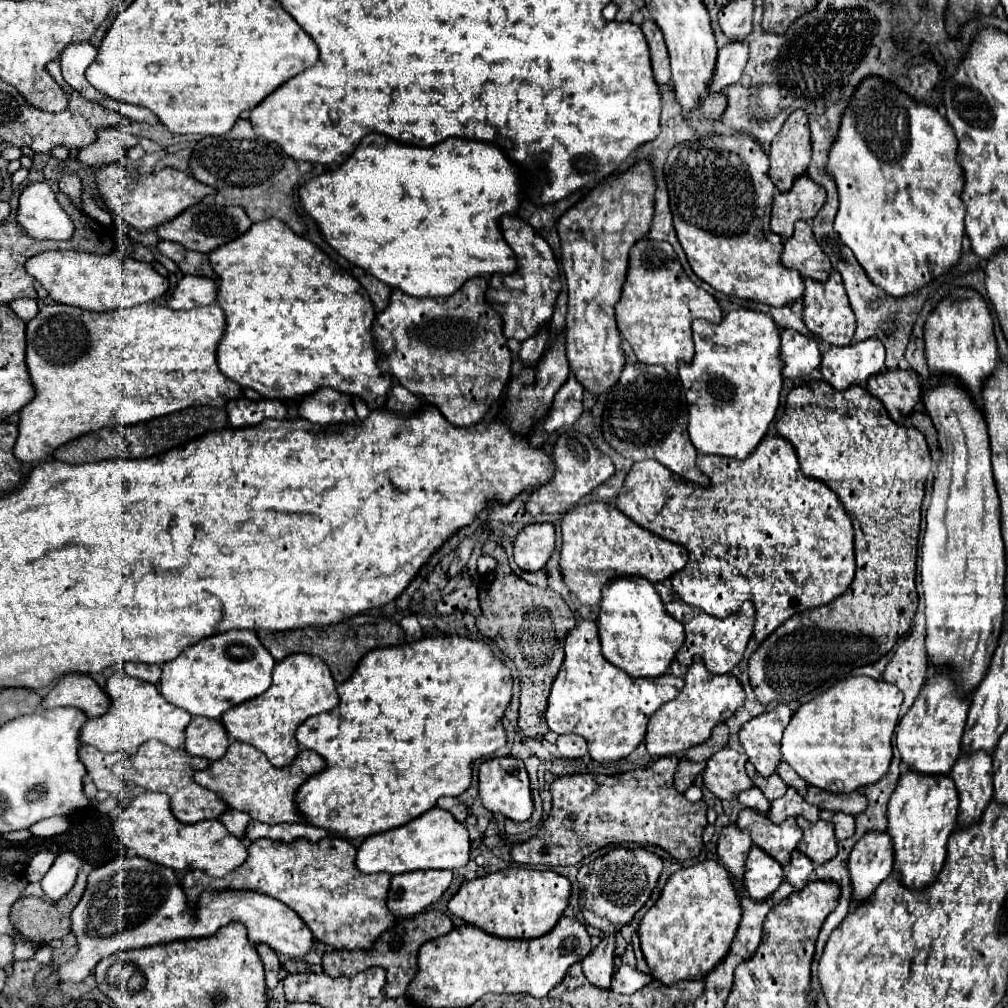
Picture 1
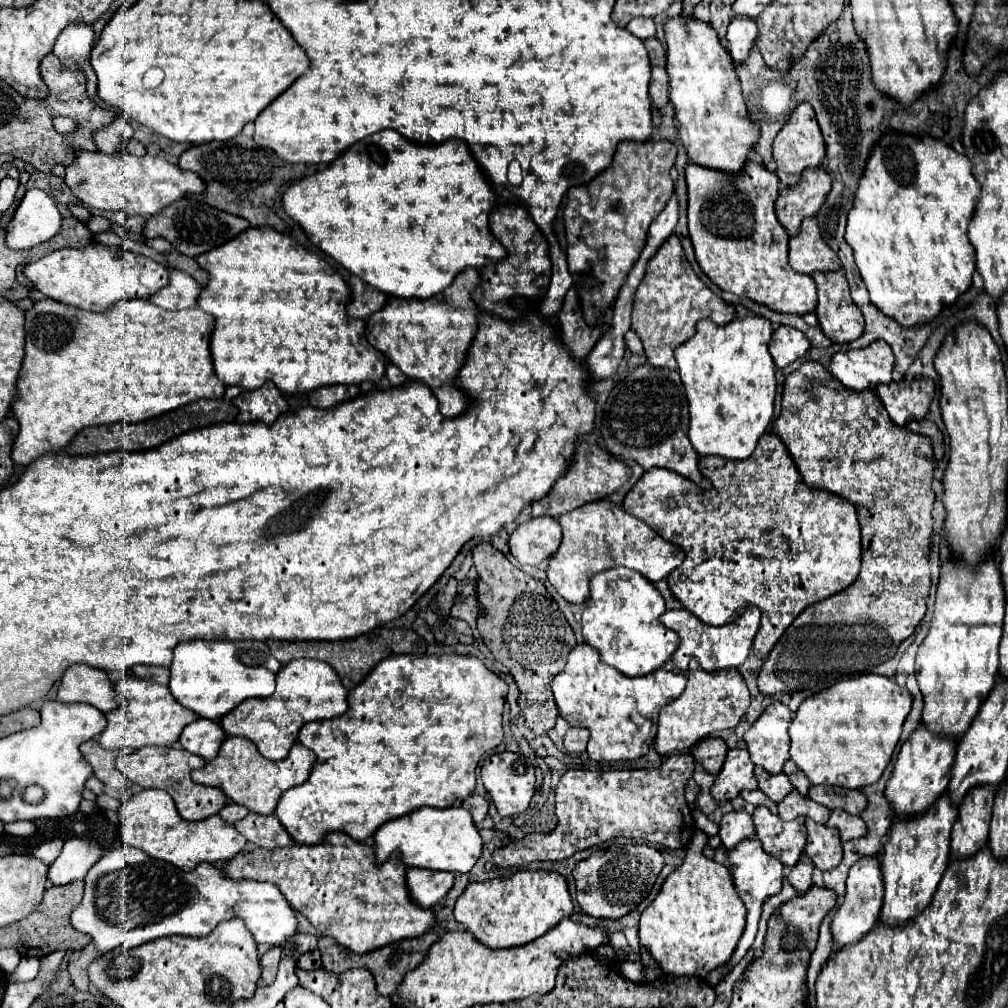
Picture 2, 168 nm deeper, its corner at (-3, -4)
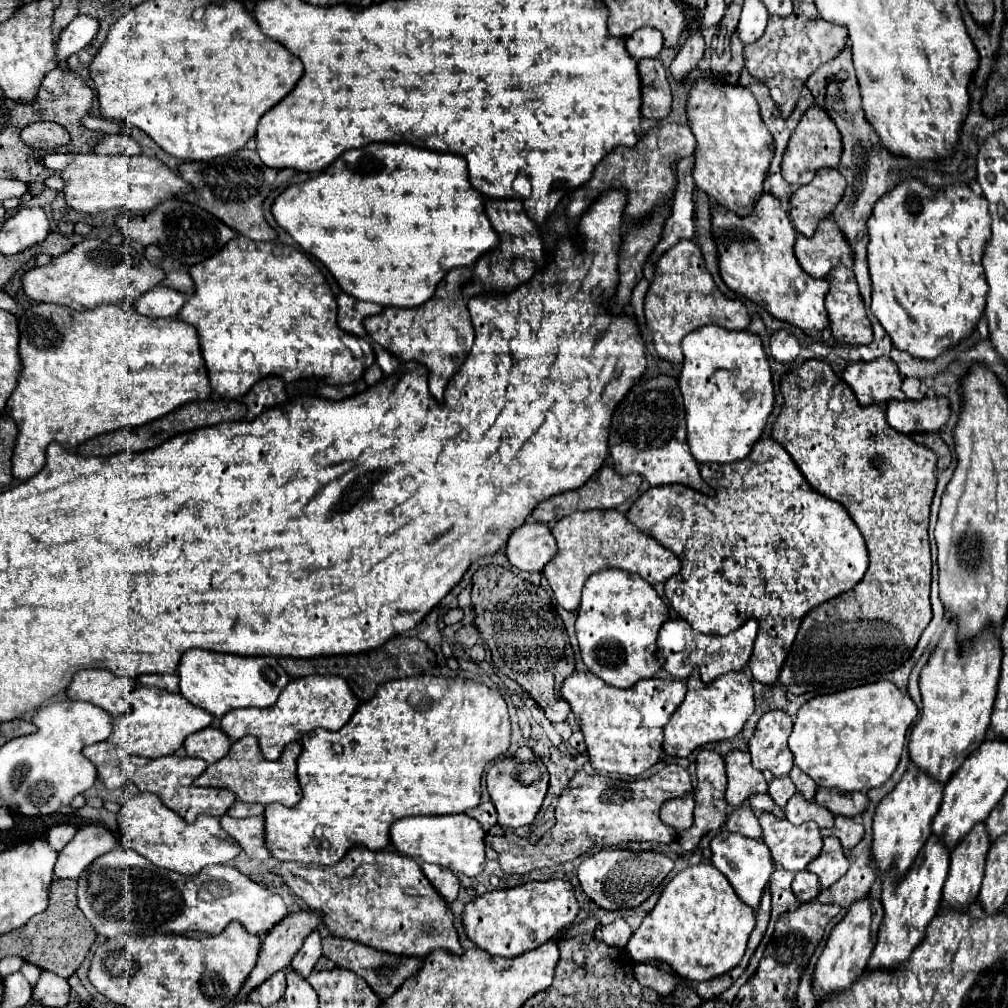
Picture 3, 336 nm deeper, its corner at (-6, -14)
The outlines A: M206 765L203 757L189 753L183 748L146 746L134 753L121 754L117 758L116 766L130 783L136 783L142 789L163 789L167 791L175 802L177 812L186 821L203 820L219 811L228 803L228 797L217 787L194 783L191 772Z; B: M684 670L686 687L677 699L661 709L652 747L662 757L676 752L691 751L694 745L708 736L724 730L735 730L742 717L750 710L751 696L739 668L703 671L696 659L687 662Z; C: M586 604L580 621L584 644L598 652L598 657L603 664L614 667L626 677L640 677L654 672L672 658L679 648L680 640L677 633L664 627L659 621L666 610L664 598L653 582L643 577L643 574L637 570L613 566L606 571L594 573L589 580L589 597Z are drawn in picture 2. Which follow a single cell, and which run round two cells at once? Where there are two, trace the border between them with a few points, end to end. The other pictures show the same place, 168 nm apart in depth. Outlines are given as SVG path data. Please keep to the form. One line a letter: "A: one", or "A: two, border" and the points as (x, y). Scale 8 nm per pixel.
A: one
B: one
C: one

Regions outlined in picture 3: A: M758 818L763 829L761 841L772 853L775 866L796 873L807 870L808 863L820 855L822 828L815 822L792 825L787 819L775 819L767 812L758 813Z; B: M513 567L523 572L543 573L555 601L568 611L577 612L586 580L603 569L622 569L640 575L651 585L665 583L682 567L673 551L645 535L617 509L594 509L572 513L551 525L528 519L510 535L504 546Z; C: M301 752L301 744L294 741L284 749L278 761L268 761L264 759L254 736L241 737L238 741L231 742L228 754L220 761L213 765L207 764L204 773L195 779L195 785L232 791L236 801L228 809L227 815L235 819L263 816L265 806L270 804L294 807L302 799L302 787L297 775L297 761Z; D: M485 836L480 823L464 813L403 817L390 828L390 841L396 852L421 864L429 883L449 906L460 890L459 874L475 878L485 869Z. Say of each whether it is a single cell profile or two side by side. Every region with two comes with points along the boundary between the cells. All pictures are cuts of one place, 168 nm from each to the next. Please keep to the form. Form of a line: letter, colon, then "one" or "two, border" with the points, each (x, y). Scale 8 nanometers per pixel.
A: one
B: two, border (550, 525), (557, 550), (556, 554), (540, 571)
C: two, border (236, 800), (251, 802), (265, 805)
D: two, border (421, 864), (423, 862), (434, 863), (451, 870), (457, 875)

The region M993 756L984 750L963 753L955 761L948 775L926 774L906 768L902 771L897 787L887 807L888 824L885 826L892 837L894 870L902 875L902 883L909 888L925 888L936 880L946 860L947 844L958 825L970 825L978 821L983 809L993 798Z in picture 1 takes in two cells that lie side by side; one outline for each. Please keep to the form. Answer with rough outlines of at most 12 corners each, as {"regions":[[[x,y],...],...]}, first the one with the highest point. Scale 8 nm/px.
{"regions":[[[963,753],[949,773],[958,825],[978,821],[993,798],[993,756]],[[906,768],[887,807],[894,870],[936,880],[958,826],[950,774]]]}

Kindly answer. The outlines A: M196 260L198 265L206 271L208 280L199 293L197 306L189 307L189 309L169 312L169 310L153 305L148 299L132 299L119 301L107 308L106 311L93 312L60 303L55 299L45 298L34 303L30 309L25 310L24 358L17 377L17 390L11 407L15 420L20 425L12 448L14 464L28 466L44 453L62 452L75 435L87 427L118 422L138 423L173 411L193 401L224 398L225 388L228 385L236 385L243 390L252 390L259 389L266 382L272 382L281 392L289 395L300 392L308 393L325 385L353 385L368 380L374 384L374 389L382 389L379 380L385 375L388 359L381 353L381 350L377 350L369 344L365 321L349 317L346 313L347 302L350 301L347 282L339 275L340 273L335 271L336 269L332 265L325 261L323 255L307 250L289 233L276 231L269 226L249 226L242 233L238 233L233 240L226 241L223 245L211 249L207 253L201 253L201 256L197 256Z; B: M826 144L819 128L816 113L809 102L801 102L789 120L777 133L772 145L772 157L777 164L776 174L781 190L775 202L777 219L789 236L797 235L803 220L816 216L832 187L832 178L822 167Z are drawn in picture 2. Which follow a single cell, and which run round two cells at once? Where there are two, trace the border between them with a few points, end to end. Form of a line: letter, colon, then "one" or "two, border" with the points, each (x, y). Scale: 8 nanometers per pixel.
A: two, border (197, 307), (207, 312), (213, 319), (209, 341), (210, 356), (214, 374), (225, 386)
B: two, border (821, 166), (808, 167), (801, 174), (797, 182), (781, 187)

